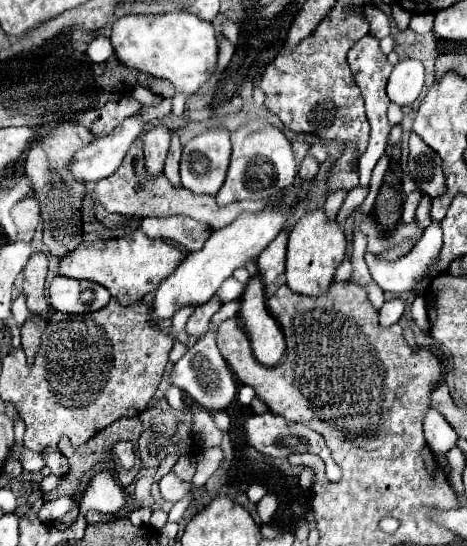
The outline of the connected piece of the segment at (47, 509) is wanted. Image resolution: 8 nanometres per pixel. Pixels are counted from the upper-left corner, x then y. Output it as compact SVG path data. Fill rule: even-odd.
M59 497L55 501L45 501L39 507L39 511L35 513L35 521L53 523L53 521L57 521L59 517L63 517L71 509L71 503L73 503L71 497Z

